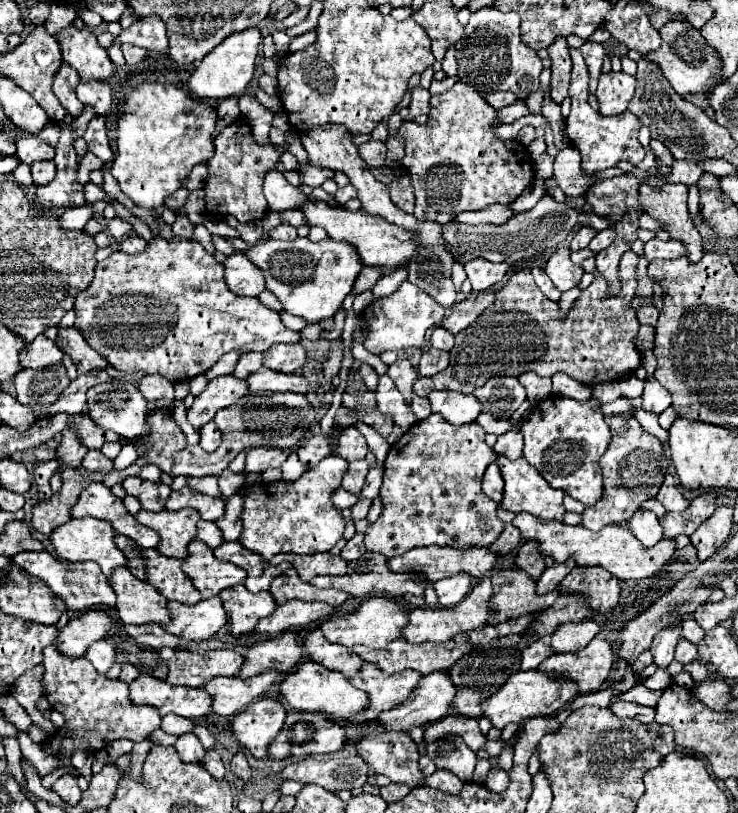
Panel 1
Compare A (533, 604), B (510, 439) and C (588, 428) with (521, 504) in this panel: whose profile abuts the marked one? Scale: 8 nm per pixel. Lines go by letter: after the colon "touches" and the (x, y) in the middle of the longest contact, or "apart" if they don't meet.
A: apart
B: touches (508, 458)
C: touches (542, 475)

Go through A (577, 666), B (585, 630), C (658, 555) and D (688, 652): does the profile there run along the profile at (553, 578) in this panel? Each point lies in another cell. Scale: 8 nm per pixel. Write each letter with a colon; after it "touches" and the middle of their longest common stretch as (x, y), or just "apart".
A: apart
B: apart
C: touches (567, 560)
D: apart

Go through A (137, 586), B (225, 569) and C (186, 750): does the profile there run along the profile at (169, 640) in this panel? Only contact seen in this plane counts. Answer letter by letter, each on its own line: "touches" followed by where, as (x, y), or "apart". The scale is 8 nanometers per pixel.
A: touches (144, 624)
B: apart
C: apart

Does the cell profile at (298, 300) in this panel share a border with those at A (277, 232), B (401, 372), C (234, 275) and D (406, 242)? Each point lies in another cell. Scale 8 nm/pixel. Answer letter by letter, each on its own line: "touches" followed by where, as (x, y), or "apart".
A: touches (282, 239)
B: apart
C: touches (256, 267)
D: touches (350, 244)

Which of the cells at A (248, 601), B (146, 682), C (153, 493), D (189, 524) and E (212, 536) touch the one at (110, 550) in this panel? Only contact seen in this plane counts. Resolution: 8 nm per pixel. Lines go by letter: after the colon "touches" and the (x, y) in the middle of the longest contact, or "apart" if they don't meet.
A: apart
B: apart
C: apart
D: apart
E: apart

